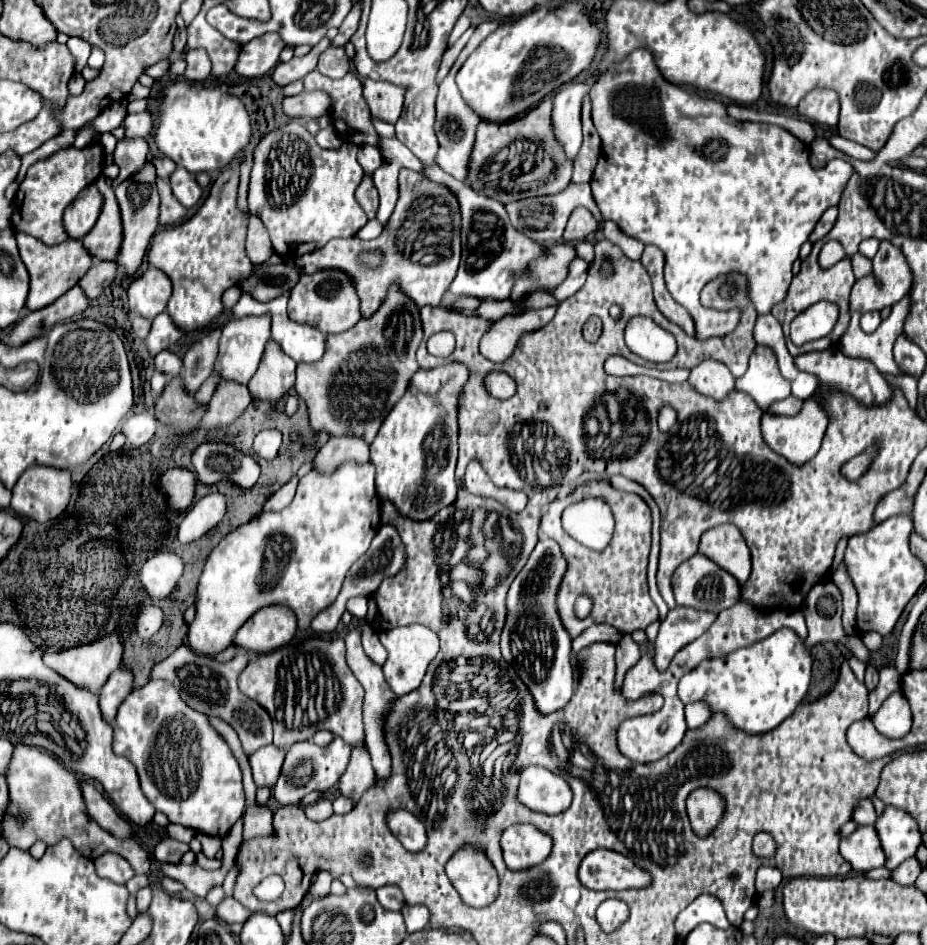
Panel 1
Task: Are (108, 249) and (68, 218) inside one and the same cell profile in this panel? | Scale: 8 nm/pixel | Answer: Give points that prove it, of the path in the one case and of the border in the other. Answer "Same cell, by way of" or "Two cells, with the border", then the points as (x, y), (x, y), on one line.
Two cells, with the border (82, 239), (93, 229), (97, 219), (101, 216), (103, 205), (106, 203), (106, 196), (103, 195), (102, 190), (98, 188), (98, 184), (95, 182)

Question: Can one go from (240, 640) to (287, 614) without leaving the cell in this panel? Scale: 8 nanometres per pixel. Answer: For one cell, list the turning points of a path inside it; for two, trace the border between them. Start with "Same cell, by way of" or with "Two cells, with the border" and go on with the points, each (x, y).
Same cell, by way of (266, 628)

